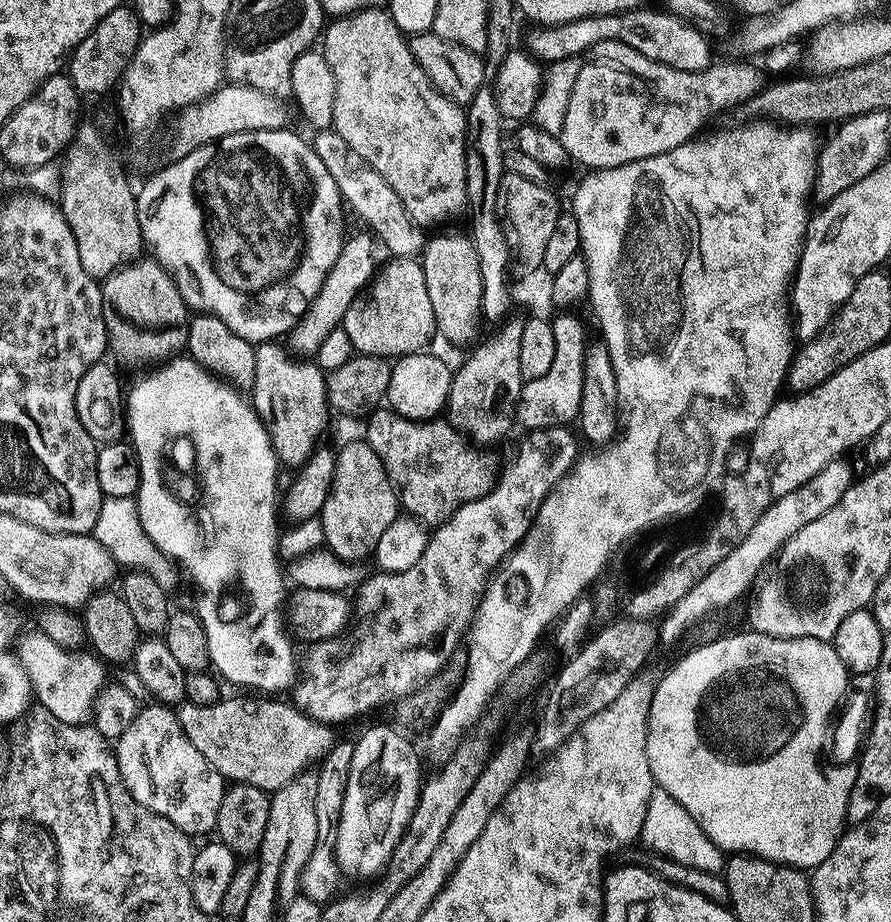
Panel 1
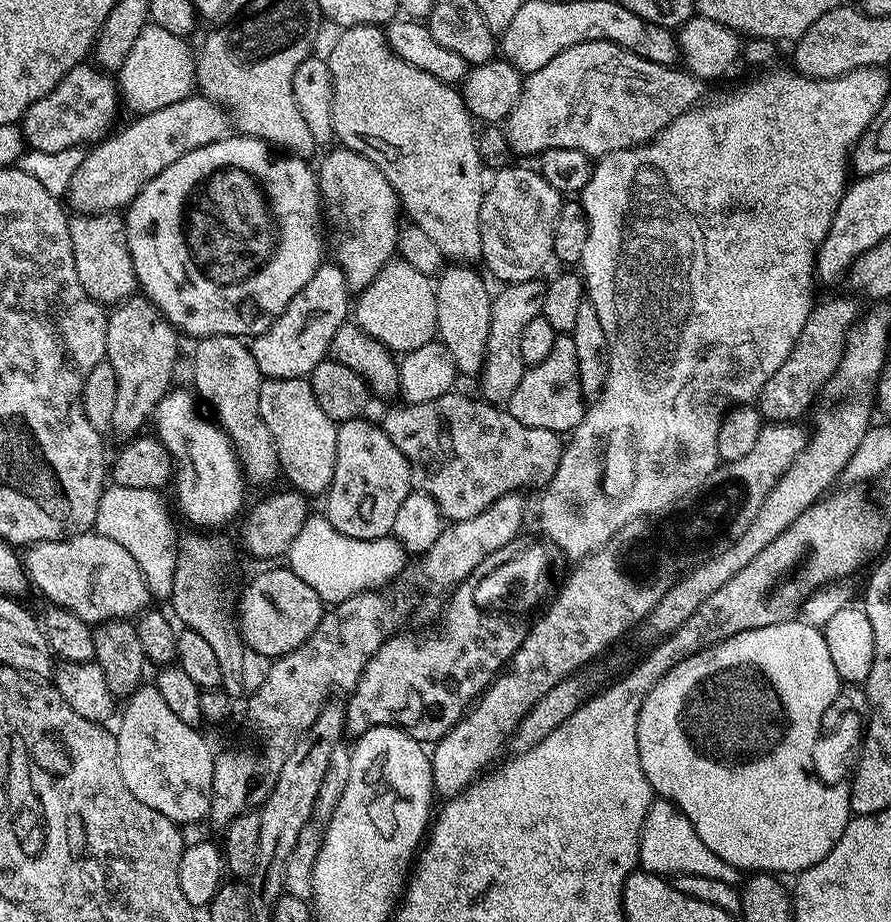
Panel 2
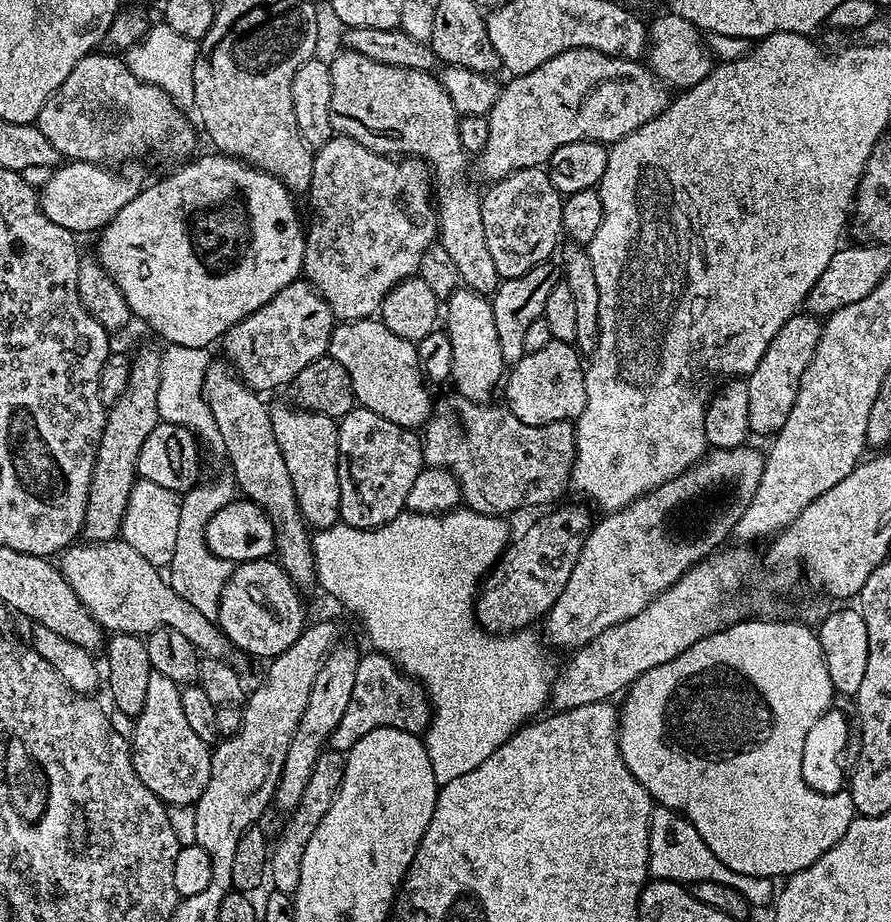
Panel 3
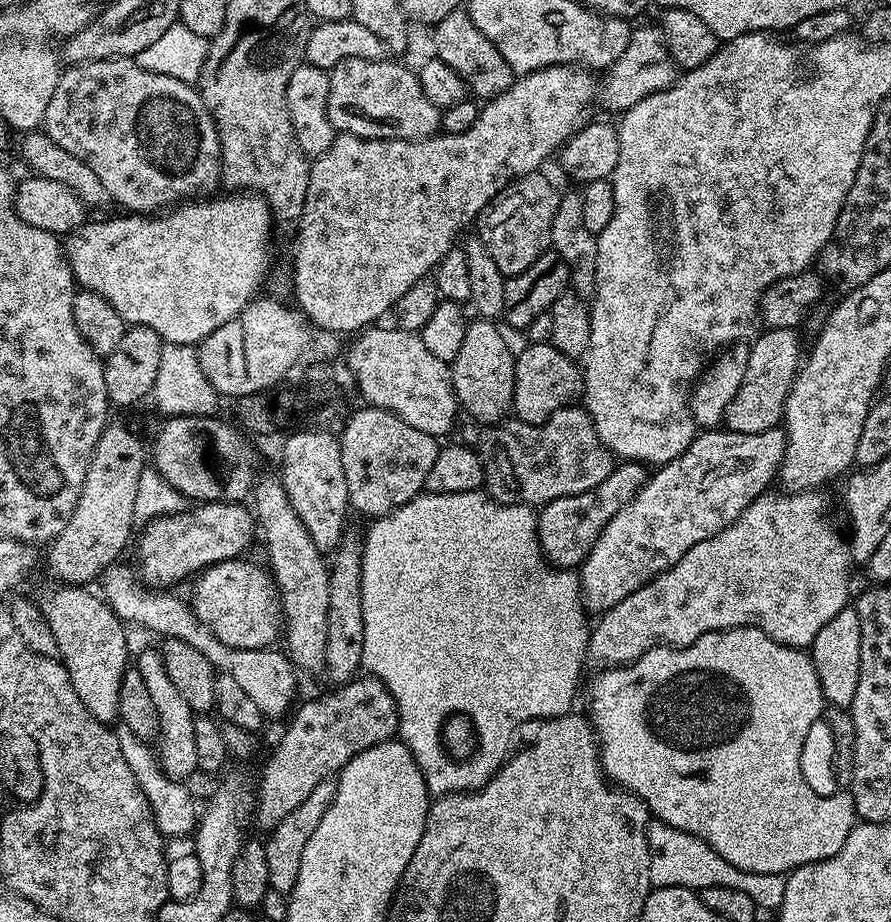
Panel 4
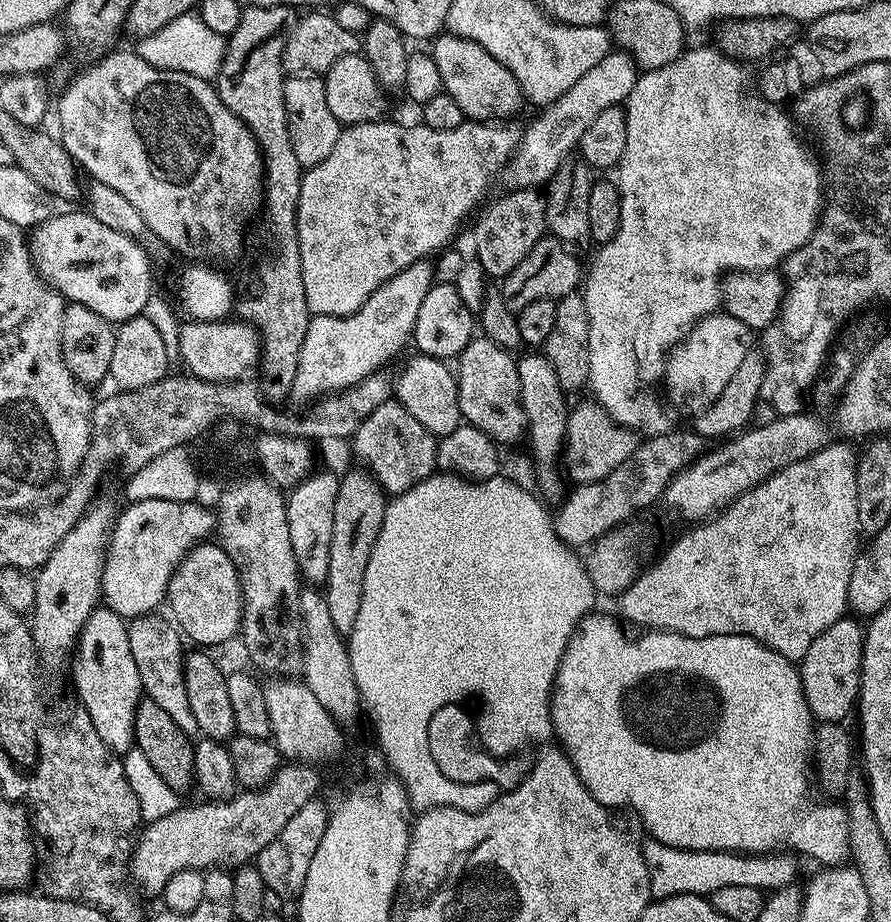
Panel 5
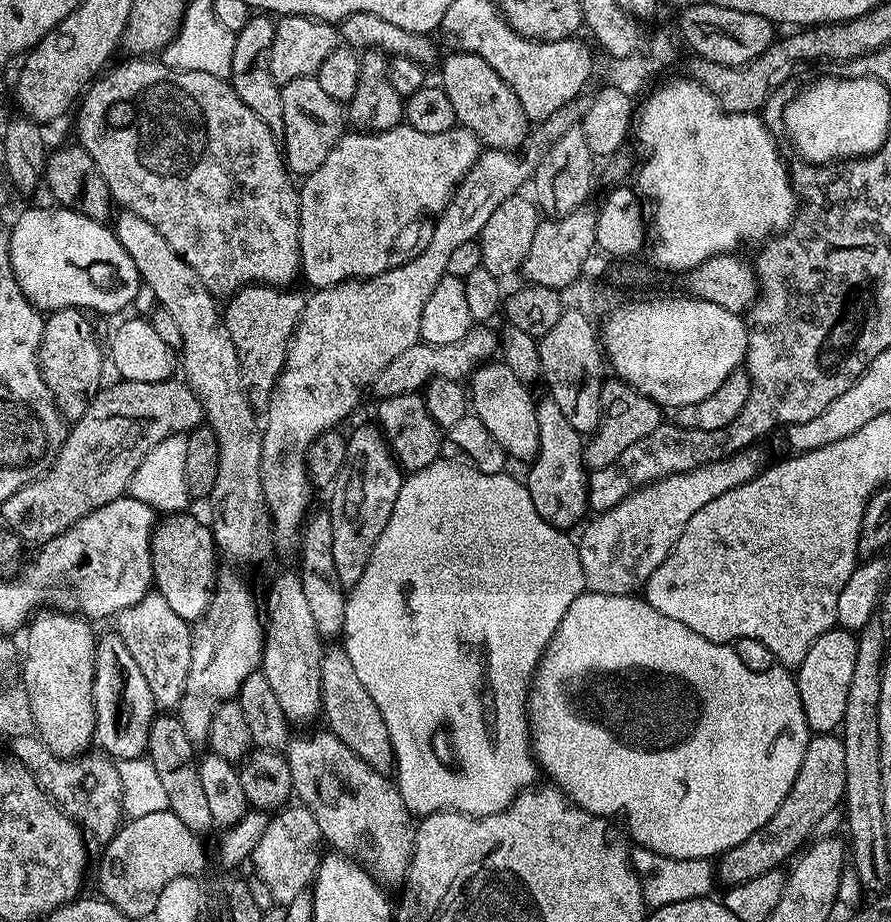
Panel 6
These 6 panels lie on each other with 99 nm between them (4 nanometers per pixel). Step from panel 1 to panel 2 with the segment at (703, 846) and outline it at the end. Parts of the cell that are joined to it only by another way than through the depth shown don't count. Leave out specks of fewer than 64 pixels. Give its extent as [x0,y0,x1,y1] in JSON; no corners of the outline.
[639,799,742,885]

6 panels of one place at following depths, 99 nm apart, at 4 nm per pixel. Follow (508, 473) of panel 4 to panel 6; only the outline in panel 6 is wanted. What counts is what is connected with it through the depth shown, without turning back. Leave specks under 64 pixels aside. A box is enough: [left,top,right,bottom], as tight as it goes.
[584,378,662,470]

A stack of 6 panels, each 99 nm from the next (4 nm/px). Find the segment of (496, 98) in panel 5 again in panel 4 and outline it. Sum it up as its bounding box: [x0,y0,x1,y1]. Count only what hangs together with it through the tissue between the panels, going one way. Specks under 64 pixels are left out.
[431,10,514,102]

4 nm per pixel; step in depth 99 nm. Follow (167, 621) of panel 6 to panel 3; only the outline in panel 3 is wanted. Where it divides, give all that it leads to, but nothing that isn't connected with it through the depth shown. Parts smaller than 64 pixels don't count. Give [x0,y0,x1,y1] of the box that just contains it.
[130,672,212,806]

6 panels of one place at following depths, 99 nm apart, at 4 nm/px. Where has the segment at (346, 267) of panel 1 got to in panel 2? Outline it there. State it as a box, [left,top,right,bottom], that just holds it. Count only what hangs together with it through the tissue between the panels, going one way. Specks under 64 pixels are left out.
[250,262,350,380]

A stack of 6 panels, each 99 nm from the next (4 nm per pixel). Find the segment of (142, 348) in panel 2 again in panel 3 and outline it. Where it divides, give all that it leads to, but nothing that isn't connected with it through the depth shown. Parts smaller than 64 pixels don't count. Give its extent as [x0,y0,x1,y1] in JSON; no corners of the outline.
[82,348,161,542]

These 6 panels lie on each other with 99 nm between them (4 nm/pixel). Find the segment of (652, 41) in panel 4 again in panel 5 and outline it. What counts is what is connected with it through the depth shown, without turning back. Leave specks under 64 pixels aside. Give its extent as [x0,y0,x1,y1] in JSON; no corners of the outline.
[502,50,637,190]

